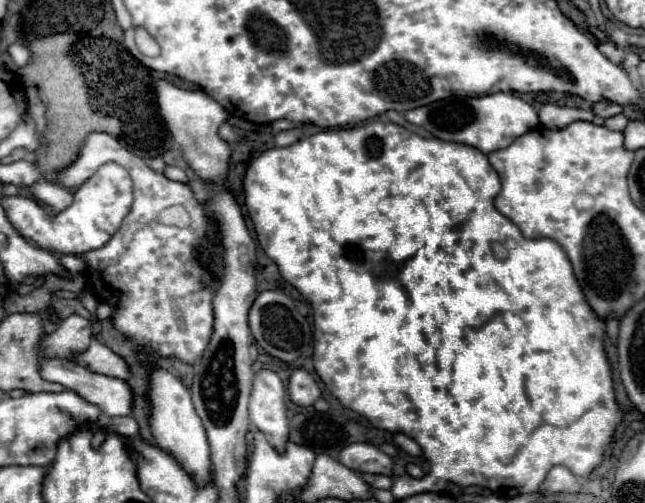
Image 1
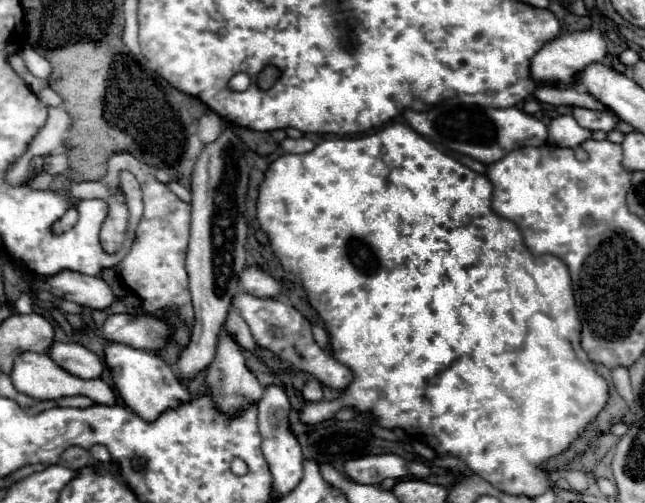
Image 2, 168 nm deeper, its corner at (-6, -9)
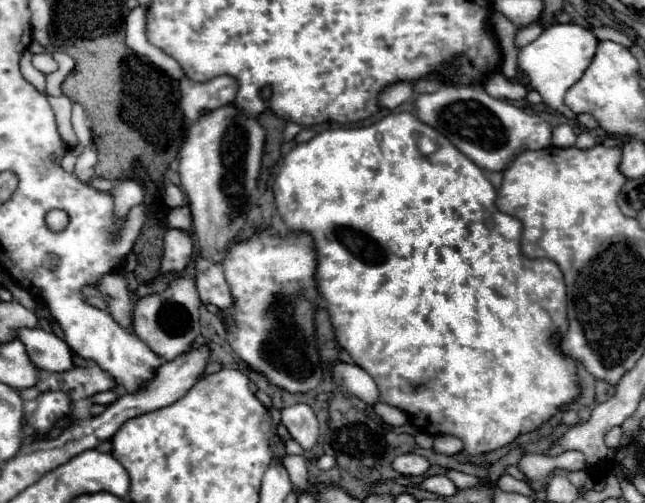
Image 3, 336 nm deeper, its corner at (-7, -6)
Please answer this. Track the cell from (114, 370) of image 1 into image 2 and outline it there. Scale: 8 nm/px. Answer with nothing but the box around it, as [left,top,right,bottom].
[46,342,102,378]

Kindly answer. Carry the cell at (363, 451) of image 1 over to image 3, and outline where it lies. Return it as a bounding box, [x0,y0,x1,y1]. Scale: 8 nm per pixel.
[393,453,429,475]

